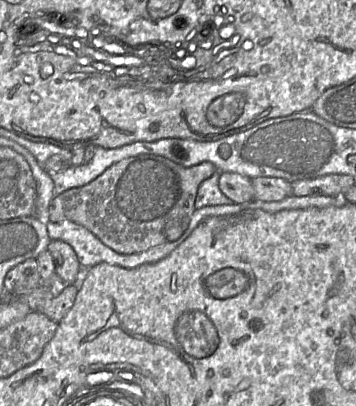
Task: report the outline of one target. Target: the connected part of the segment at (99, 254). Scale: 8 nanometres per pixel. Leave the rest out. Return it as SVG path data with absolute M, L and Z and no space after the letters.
M48 222L50 238L68 243L75 251L82 269L89 269L100 263L136 268L147 263L155 263L167 257L192 230L186 230L177 240L152 247L134 254L120 254L103 244L90 230L75 222Z

